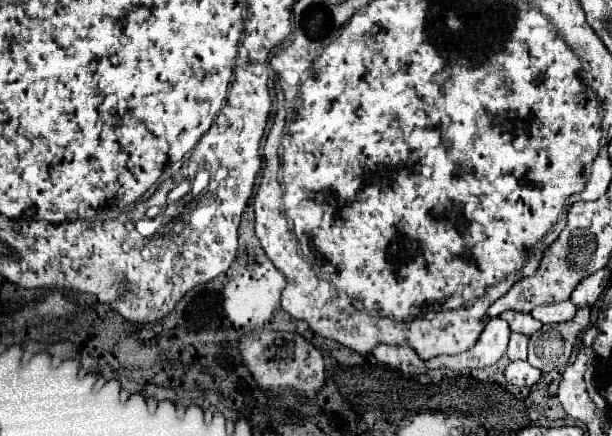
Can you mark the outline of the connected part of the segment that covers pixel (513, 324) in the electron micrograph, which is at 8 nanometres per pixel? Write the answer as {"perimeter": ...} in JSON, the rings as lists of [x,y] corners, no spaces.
{"perimeter":[[[513,310],[501,312],[501,318],[509,324],[509,328],[513,332],[519,332],[519,334],[525,334],[525,336],[531,336],[533,332],[537,332],[543,326],[531,314],[521,314],[521,312],[513,312]]]}

